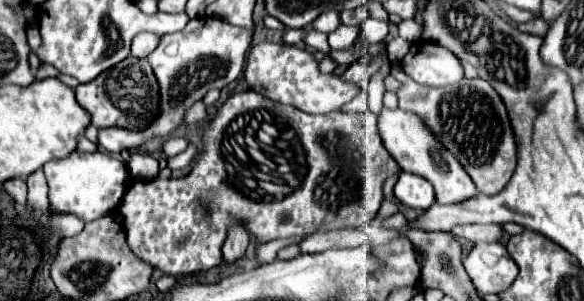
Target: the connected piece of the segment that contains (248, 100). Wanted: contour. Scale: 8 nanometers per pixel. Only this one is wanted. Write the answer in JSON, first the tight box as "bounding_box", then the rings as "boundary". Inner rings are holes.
{"bounding_box":[119,91,399,275],"boundary":[[[239,91],[233,97],[229,97],[223,107],[219,109],[217,117],[213,119],[213,123],[209,123],[207,127],[203,127],[203,139],[205,139],[205,149],[197,161],[197,165],[193,167],[193,171],[183,177],[183,179],[137,179],[131,183],[129,191],[123,195],[121,205],[119,205],[119,213],[125,217],[125,231],[127,231],[127,241],[129,247],[133,249],[135,255],[139,255],[143,261],[151,263],[153,267],[159,267],[163,273],[169,275],[183,275],[183,273],[195,273],[195,271],[207,271],[211,267],[217,267],[221,263],[221,245],[225,241],[227,229],[229,225],[233,225],[235,221],[239,223],[249,223],[249,229],[253,231],[253,235],[265,243],[271,239],[279,239],[279,237],[291,237],[291,235],[305,235],[305,233],[315,233],[321,227],[327,225],[335,225],[337,229],[343,227],[363,227],[367,221],[371,221],[383,201],[383,183],[395,175],[399,171],[399,165],[395,163],[395,159],[387,153],[387,149],[381,143],[381,137],[377,133],[377,117],[365,117],[361,113],[343,113],[343,111],[331,111],[325,115],[309,115],[299,111],[297,107],[291,105],[281,105],[275,103],[255,91]],[[259,131],[269,131],[269,135],[259,135]]]}

